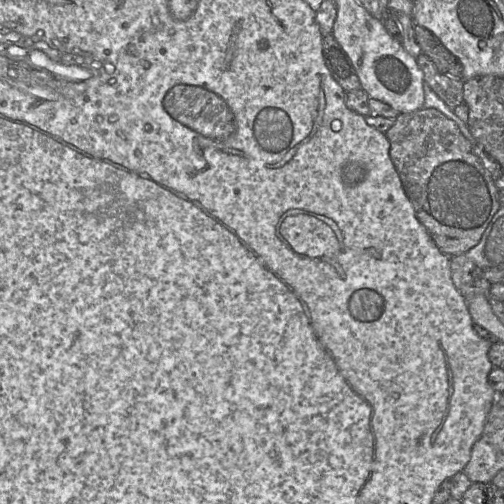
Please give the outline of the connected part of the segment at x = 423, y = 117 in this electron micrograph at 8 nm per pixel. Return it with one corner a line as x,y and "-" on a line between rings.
421,108
399,114
385,136
416,217
438,249
450,257
477,245
502,204
493,179
457,124
437,109

